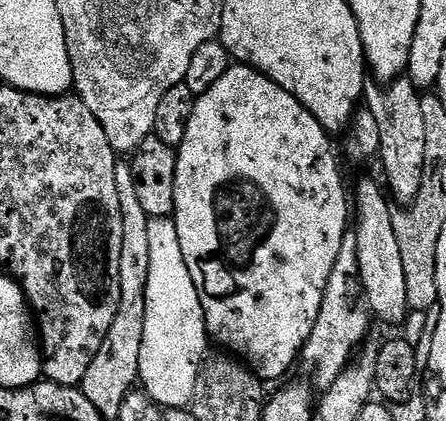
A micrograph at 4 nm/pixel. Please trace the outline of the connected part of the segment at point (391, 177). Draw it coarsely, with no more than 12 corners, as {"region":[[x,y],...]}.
{"region":[[406,76],[367,85],[377,157],[402,208],[424,180],[423,95]]}

